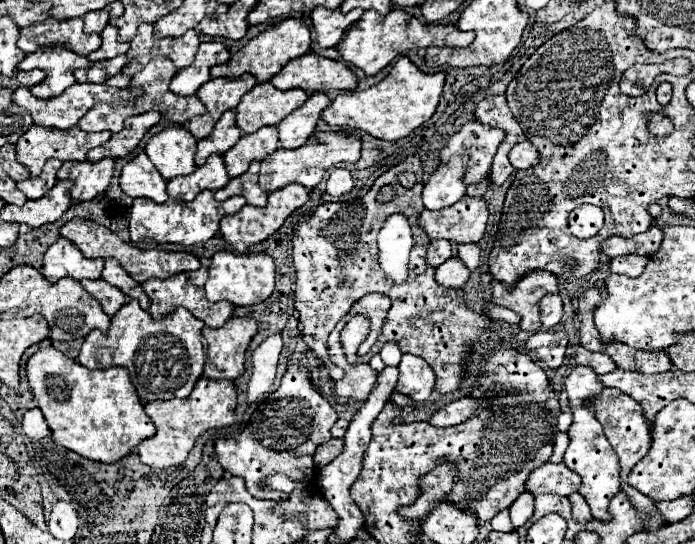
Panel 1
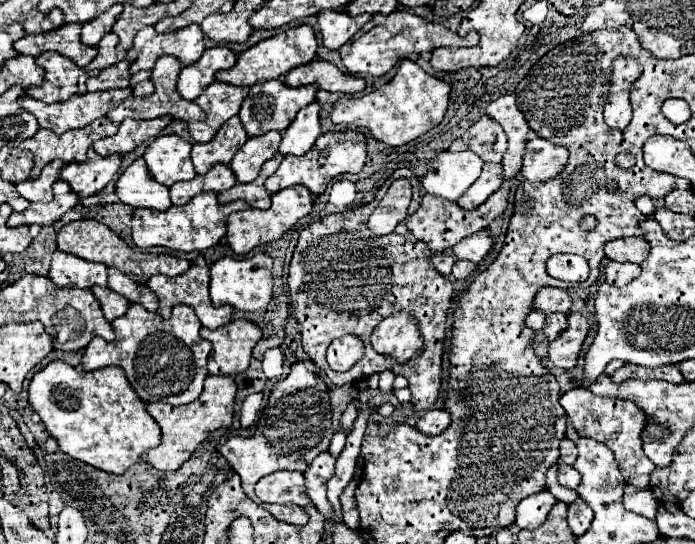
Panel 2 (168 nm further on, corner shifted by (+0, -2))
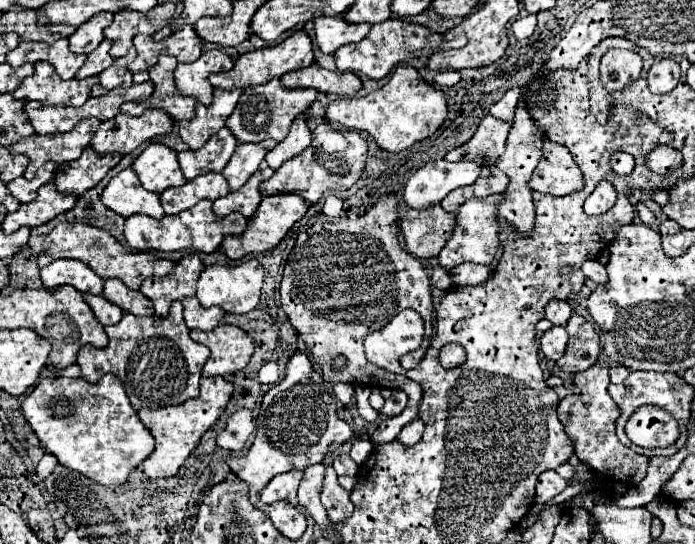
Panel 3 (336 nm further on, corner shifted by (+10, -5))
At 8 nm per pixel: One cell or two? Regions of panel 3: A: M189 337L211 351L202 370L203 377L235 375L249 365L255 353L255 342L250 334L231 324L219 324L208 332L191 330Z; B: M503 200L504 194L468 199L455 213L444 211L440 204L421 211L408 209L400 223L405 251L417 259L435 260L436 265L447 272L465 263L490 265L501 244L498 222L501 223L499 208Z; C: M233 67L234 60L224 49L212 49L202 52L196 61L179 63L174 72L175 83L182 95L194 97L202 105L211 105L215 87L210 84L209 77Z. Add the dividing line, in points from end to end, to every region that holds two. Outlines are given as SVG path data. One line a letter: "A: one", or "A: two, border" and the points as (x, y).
A: one
B: two, border (455, 213), (454, 226), (450, 236), (435, 260)
C: one

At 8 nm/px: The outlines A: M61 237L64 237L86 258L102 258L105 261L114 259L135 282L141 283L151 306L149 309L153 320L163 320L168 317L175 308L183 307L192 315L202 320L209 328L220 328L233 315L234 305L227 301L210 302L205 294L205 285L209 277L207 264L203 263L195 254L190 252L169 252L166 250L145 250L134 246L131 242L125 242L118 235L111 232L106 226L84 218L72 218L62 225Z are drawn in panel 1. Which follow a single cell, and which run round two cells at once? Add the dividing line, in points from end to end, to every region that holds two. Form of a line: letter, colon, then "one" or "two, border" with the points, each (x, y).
A: two, border (203, 263), (194, 270), (180, 271), (168, 277), (151, 277), (141, 283)

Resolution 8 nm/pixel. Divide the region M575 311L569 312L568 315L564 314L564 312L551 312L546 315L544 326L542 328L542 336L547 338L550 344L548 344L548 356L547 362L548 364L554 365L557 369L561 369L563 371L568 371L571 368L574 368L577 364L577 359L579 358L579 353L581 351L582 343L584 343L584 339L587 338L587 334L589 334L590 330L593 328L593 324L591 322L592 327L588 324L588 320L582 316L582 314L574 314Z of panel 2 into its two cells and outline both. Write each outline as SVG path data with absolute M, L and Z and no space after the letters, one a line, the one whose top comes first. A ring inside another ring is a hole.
M575 311L568 313L565 330L561 330L557 338L552 339L548 344L548 364L563 371L568 371L576 366L582 343L593 328L592 322L592 327L590 327L588 320L582 314L574 313Z
M551 312L546 315L541 334L548 341L552 341L557 338L561 330L565 330L565 326L567 326L567 315L564 312Z

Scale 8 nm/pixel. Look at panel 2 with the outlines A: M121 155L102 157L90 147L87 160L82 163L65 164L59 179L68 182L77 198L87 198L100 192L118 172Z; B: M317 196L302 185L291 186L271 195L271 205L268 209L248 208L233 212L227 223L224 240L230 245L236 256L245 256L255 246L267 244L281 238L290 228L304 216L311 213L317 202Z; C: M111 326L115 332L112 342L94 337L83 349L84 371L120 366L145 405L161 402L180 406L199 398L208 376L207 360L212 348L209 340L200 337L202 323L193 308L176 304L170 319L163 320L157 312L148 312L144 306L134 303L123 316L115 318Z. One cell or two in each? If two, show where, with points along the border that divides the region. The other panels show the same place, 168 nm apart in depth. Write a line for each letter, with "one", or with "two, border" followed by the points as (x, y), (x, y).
A: one
B: one
C: one

